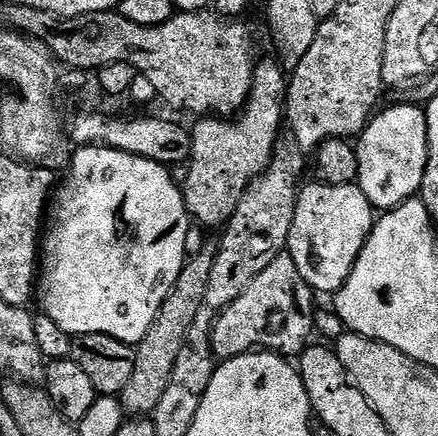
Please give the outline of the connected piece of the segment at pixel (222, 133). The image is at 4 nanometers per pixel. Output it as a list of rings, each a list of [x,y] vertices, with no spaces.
[[[274,58],[264,61],[263,64],[261,61],[256,68],[254,91],[250,93],[249,101],[237,122],[223,122],[218,118],[202,118],[197,121],[198,125],[193,125],[192,154],[188,167],[185,169],[187,172],[186,184],[184,180],[184,195],[186,208],[197,223],[199,220],[206,228],[219,227],[218,229],[228,225],[240,206],[240,198],[244,198],[244,194],[250,189],[250,184],[262,176],[264,170],[272,162],[274,147],[284,132],[287,87],[288,76],[279,61]]]

